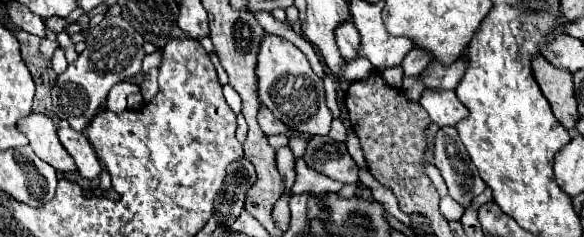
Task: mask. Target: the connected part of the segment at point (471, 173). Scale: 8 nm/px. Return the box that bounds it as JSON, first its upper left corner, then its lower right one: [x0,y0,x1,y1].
[434,126,486,208]

